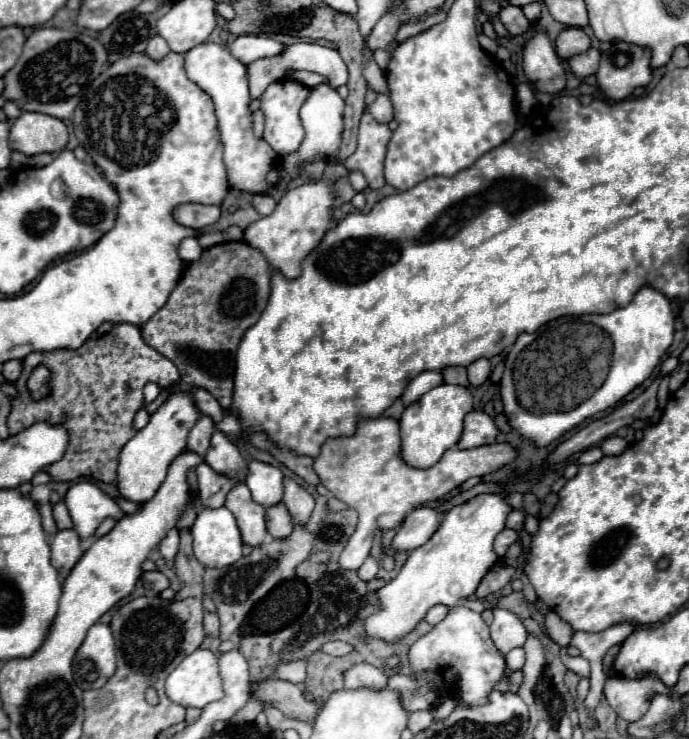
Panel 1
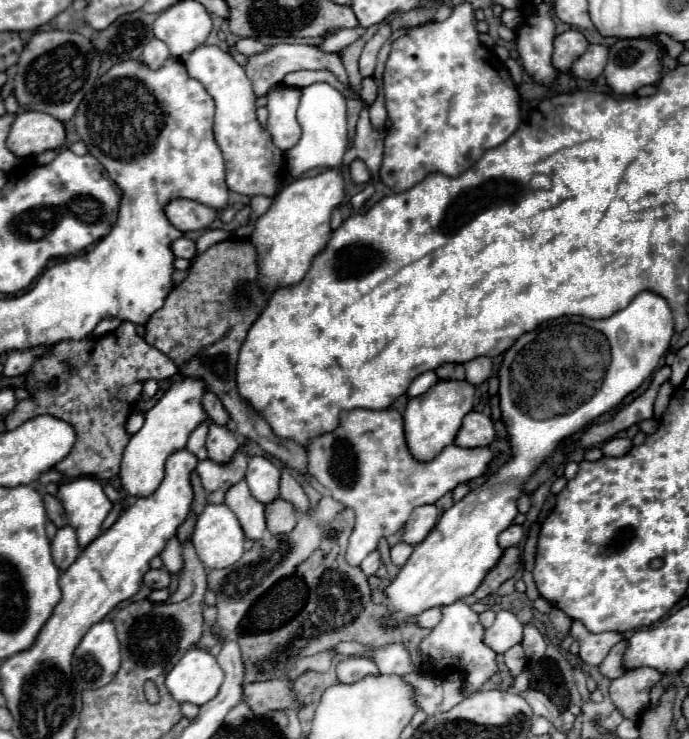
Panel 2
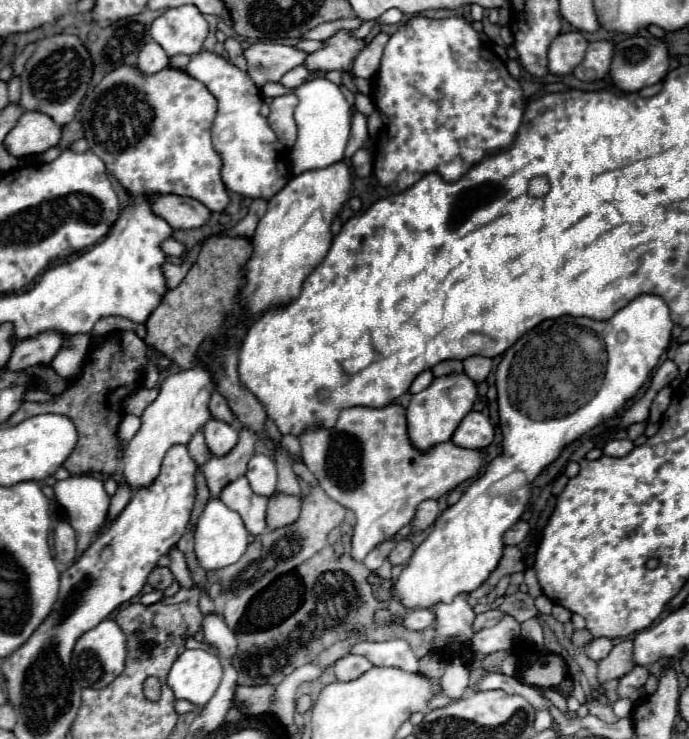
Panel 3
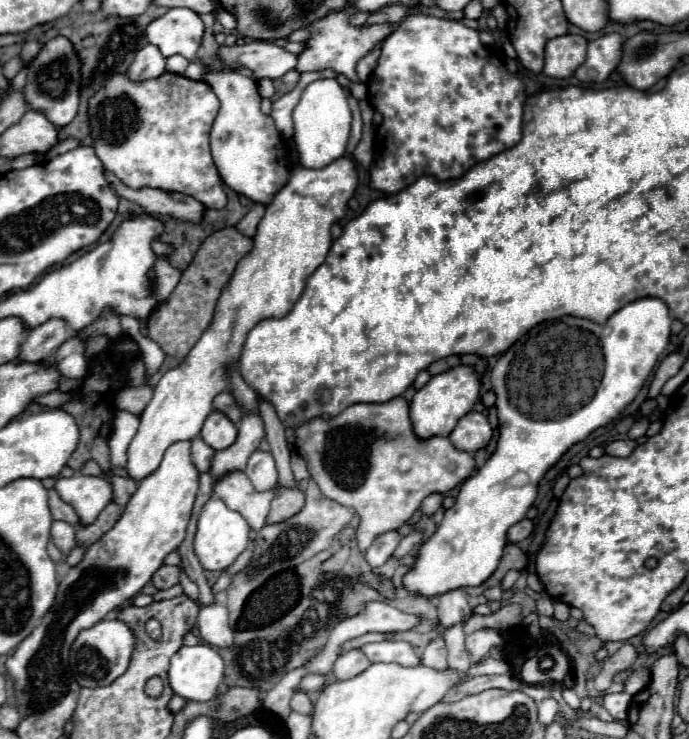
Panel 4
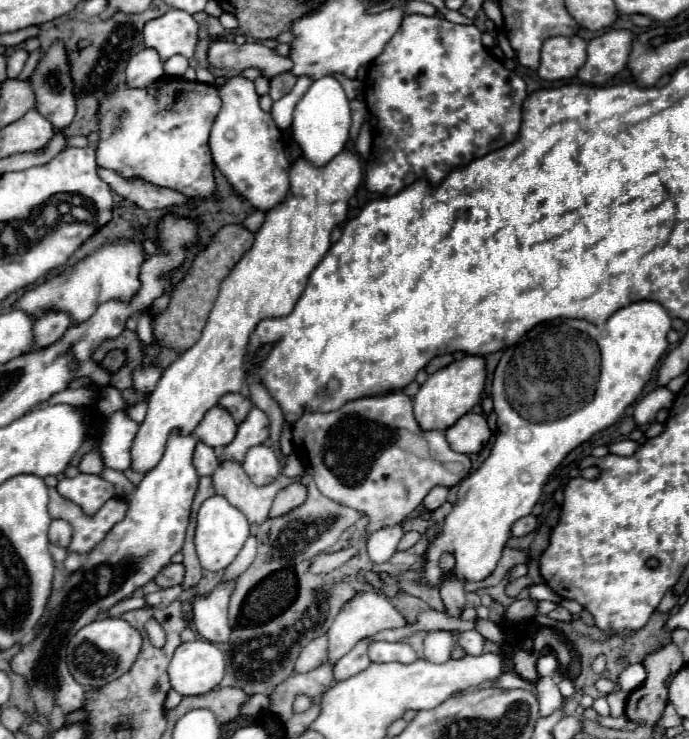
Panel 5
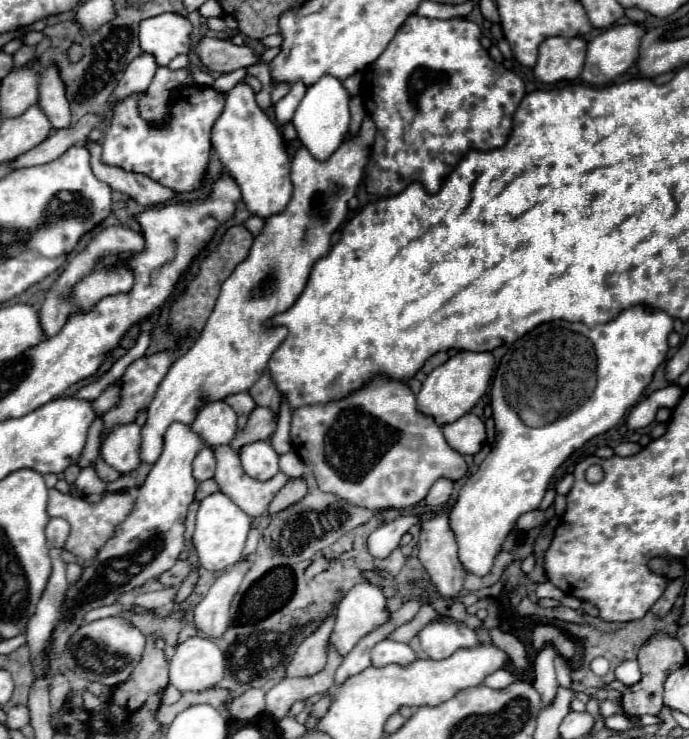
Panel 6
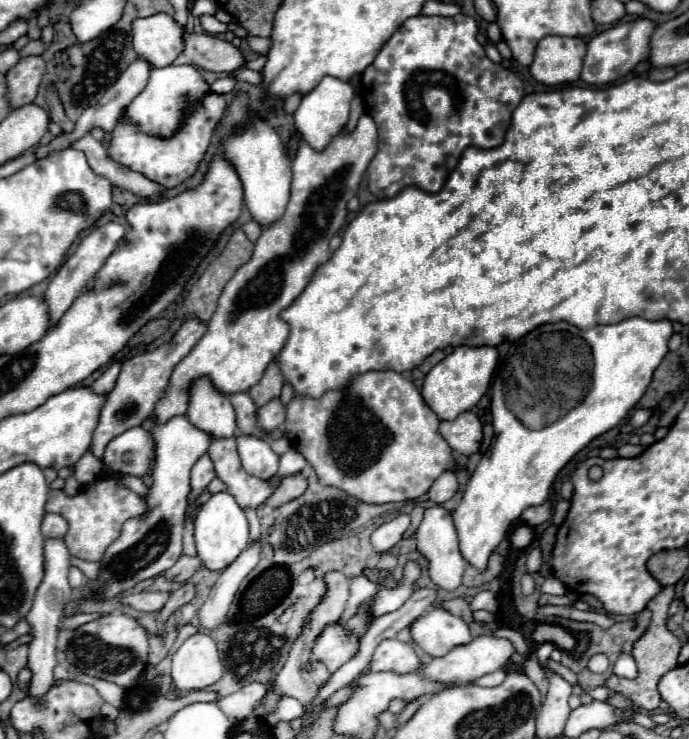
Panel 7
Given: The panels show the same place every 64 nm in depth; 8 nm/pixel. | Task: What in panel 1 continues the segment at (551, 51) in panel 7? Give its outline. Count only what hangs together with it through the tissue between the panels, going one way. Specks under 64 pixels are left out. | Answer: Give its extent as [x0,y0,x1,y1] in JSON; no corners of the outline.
[556,28,590,60]

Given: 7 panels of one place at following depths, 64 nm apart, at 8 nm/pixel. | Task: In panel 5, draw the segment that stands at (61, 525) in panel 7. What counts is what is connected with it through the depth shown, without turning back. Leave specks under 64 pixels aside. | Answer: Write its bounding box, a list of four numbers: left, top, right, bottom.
[50,520,72,548]

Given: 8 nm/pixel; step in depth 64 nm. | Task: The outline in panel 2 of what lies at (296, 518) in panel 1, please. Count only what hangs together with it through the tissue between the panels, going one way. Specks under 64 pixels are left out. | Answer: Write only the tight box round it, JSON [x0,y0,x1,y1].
[280,470,310,512]

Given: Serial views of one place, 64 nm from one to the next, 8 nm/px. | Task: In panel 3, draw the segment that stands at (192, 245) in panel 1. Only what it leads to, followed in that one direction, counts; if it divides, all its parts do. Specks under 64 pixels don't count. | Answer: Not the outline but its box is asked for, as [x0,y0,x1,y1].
[162,238,186,258]

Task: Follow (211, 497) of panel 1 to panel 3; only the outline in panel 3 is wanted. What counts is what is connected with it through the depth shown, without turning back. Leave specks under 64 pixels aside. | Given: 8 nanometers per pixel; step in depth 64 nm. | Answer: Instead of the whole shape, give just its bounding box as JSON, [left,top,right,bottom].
[200,430,258,498]

